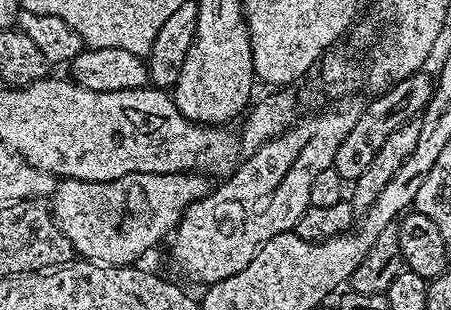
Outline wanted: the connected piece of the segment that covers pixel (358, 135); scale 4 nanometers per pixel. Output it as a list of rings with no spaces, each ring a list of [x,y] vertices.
[[[418,72],[380,91],[376,95],[378,98],[370,106],[368,103],[362,109],[360,116],[355,120],[355,128],[347,132],[347,140],[343,140],[343,144],[339,144],[339,152],[335,152],[331,169],[338,174],[342,183],[352,184],[359,176],[363,176],[363,172],[367,172],[371,160],[375,160],[375,152],[383,148],[383,140],[387,140],[387,136],[391,136],[395,128],[399,128],[405,122],[414,121],[424,110],[425,105],[431,100],[434,85],[434,79],[430,75],[428,78],[425,72]]]

